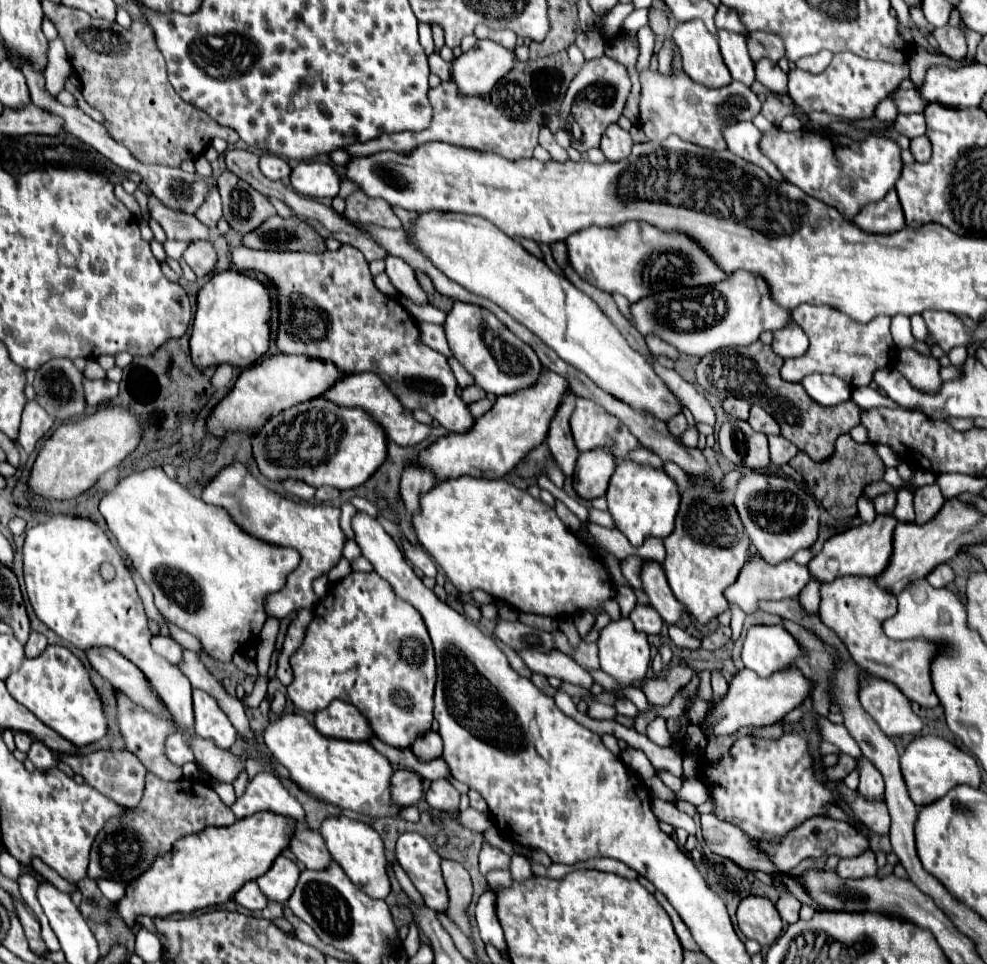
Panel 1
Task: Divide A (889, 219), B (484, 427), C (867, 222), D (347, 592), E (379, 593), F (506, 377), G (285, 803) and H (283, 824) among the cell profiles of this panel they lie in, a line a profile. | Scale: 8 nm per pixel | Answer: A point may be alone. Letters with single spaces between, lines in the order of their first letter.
A C
B
D E
F
G
H

